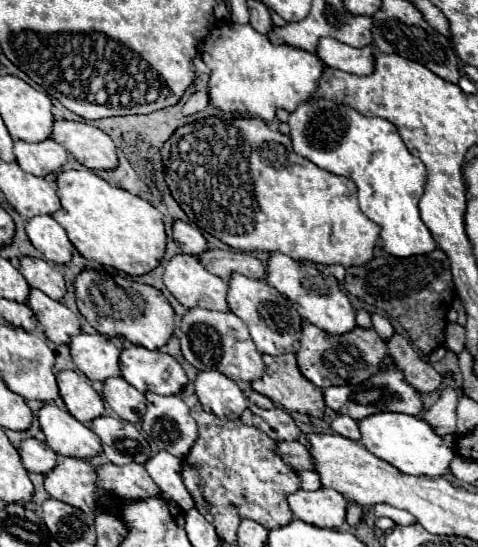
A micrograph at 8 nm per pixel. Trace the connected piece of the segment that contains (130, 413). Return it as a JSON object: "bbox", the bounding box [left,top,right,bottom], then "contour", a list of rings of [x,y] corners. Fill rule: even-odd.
{"bbox":[104,376,146,424],"contour":[[[122,376],[104,382],[104,400],[126,422],[138,424],[146,412],[146,396],[130,386]]]}

